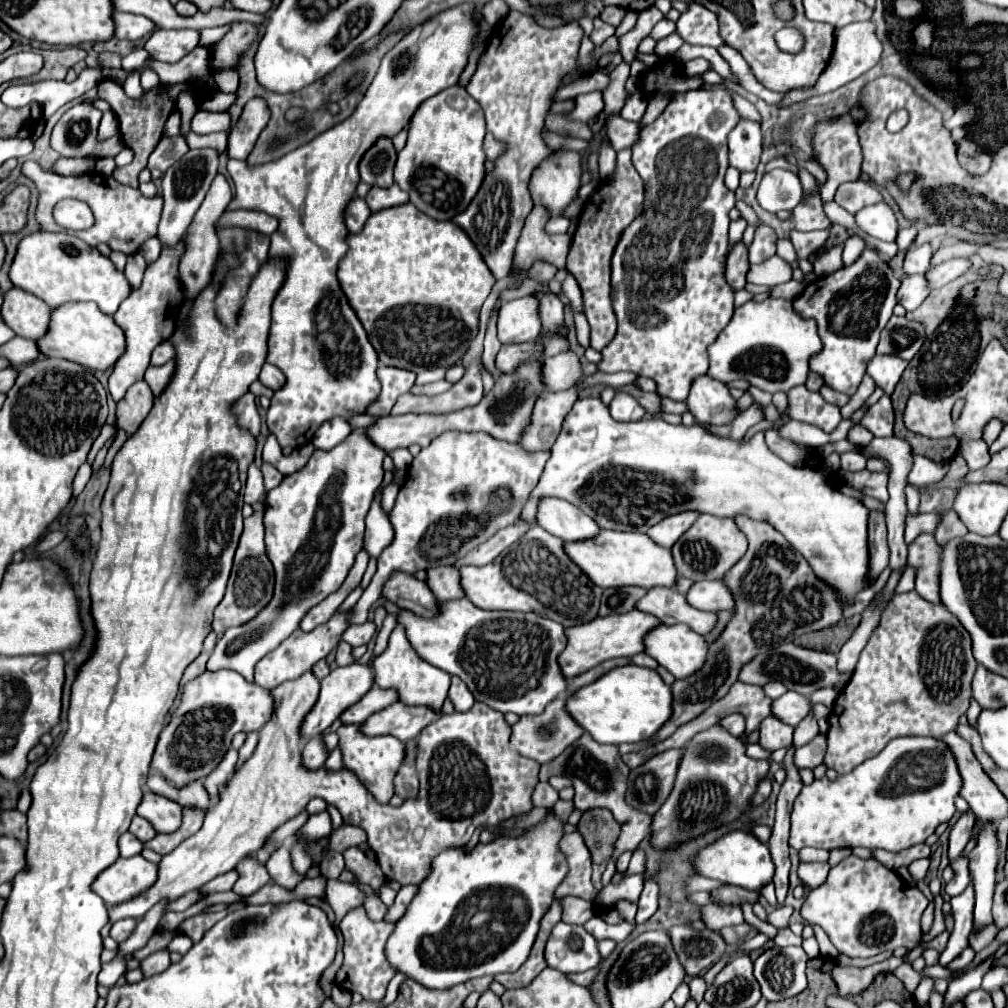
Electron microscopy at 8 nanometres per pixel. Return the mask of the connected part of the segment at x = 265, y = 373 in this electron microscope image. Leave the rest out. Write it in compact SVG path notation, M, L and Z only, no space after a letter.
M264 363L258 381L260 381L264 387L270 387L272 391L278 391L278 389L284 385L286 377L282 377L282 371L280 371L278 367L274 367L274 365L270 365L270 363Z

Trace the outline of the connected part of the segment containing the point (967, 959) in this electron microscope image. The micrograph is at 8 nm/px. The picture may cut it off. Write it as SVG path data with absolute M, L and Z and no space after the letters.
M966 947L966 949L964 949L964 951L962 951L962 953L954 959L954 961L950 961L946 967L948 967L950 971L960 971L960 969L966 969L966 967L974 961L974 955L976 955L976 953L974 953L970 947Z

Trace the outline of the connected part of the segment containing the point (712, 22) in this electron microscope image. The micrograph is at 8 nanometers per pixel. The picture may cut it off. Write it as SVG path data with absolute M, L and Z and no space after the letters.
M690 1L688 9L678 19L678 35L690 45L720 47L724 41L718 35L718 19L704 5Z

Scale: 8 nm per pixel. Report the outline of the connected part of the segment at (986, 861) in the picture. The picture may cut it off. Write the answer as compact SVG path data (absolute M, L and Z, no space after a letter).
M984 823L984 831L978 835L978 845L968 855L970 873L974 877L976 889L976 907L974 907L974 927L992 923L992 895L994 895L994 875L996 875L996 825Z

